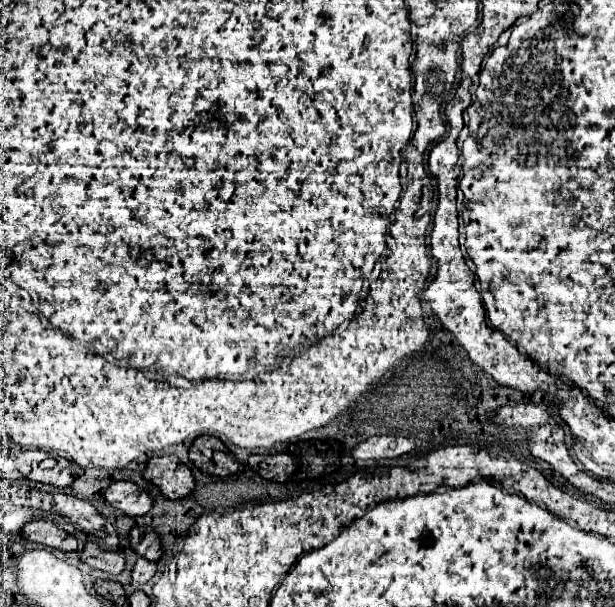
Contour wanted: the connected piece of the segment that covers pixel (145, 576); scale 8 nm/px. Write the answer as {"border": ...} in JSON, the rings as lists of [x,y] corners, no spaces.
{"border":[[[139,558],[133,566],[133,574],[131,574],[131,580],[137,582],[137,584],[145,584],[149,582],[157,572],[157,564],[155,562],[147,562],[145,558]]]}

